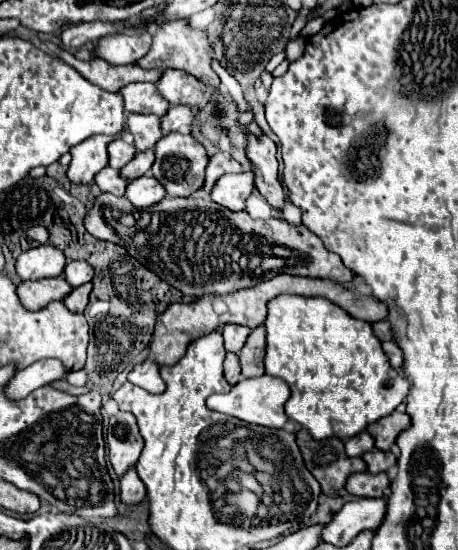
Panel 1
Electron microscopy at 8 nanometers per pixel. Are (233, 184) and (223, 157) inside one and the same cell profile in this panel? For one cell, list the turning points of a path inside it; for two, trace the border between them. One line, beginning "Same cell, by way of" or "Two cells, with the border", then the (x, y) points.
Two cells, with the border (209, 197), (210, 193), (212, 192), (213, 186), (216, 184), (216, 181), (220, 177), (222, 177), (222, 175), (238, 174), (243, 173), (245, 171)

